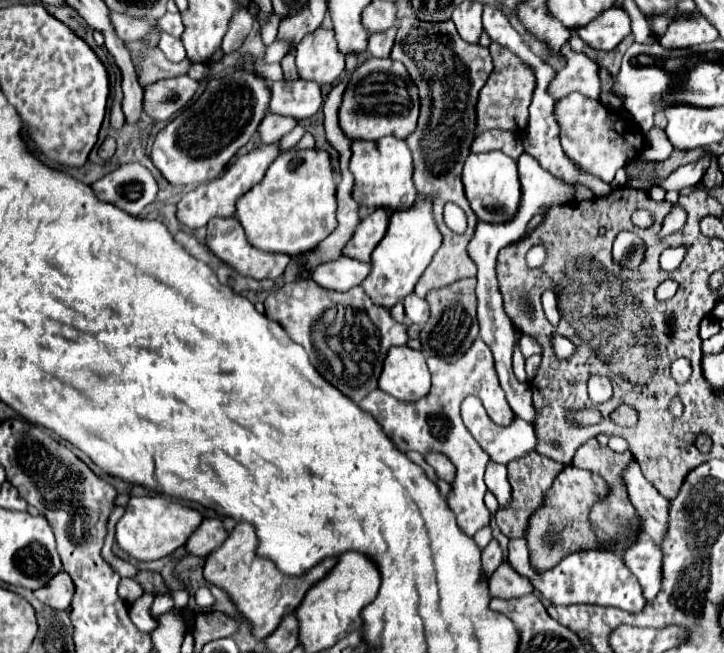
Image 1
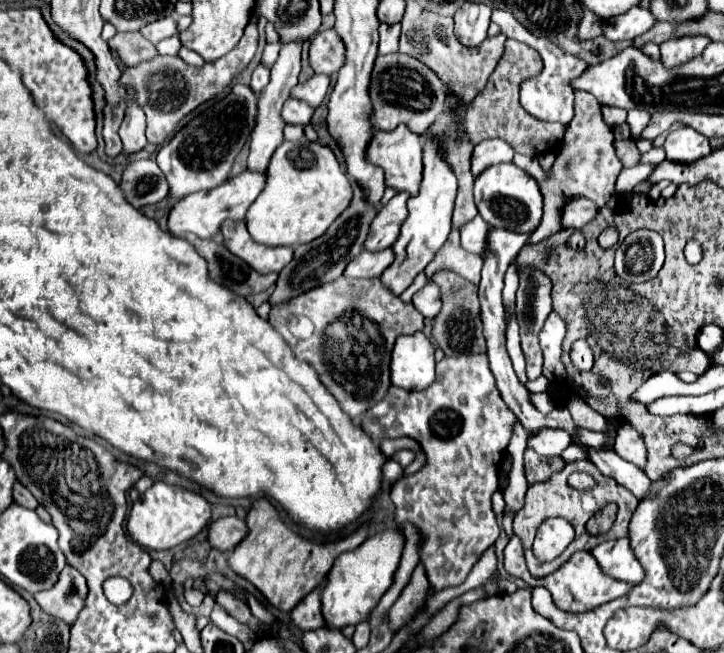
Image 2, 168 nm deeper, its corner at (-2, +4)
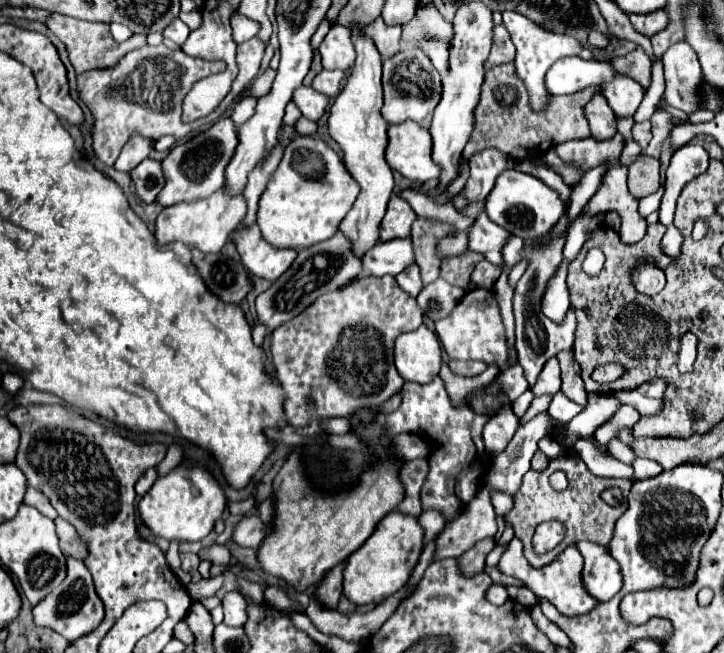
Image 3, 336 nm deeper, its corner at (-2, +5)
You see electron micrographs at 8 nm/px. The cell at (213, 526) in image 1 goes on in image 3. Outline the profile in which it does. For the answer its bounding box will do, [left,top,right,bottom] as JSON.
[233,515,267,547]

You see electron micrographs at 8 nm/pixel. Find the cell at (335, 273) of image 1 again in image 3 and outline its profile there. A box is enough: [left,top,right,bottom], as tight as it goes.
[361,237,415,277]

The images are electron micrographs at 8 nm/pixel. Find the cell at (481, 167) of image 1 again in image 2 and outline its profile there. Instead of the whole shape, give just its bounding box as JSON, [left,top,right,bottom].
[473,162,543,232]

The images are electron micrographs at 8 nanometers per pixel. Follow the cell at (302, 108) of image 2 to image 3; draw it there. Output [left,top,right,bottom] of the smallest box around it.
[293,87,331,121]

